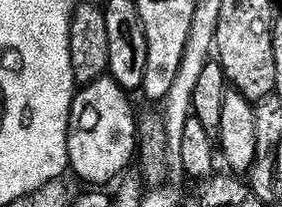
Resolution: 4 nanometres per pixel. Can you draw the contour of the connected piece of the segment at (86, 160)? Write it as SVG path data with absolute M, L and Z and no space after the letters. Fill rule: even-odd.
M110 76L99 77L76 89L71 97L67 125L67 164L76 179L84 178L87 184L103 184L99 182L118 179L130 162L132 165L137 154L137 114L131 111L127 98Z

